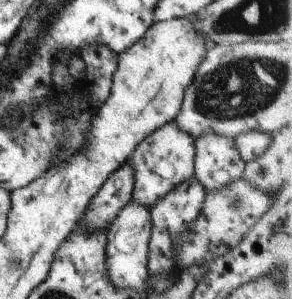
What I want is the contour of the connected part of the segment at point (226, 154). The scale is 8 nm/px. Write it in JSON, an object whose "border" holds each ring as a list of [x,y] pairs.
{"border":[[[214,132],[195,140],[195,177],[206,193],[218,191],[243,177],[246,162],[240,157],[234,137]]]}

